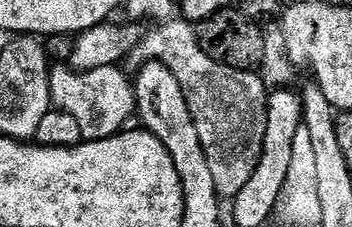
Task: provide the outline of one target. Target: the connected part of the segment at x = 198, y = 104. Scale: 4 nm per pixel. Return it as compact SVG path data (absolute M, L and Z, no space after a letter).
M184 18L176 19L163 21L154 32L149 32L146 36L144 33L131 53L131 60L137 66L146 62L167 66L167 70L171 70L171 74L179 80L179 86L183 86L183 98L187 98L187 110L191 110L191 118L195 120L195 131L199 134L203 154L207 154L207 166L211 166L211 178L215 178L215 190L222 198L234 198L250 181L259 165L260 155L263 154L271 92L256 71L235 70L207 58L197 41L196 27Z

